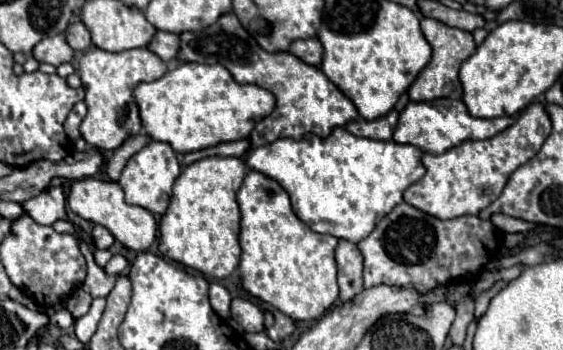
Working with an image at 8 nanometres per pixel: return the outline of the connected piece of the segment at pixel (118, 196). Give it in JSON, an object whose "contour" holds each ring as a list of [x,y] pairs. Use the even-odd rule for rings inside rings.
{"contour":[[[60,177],[52,179],[52,185],[66,185],[66,193],[68,193],[68,205],[70,209],[80,215],[86,221],[104,225],[116,241],[120,241],[124,247],[132,249],[132,251],[146,251],[154,239],[156,239],[156,219],[150,211],[146,211],[144,207],[136,207],[136,205],[128,205],[124,201],[124,191],[118,183],[114,181],[98,181],[98,179],[80,179],[80,181],[64,181]]]}

